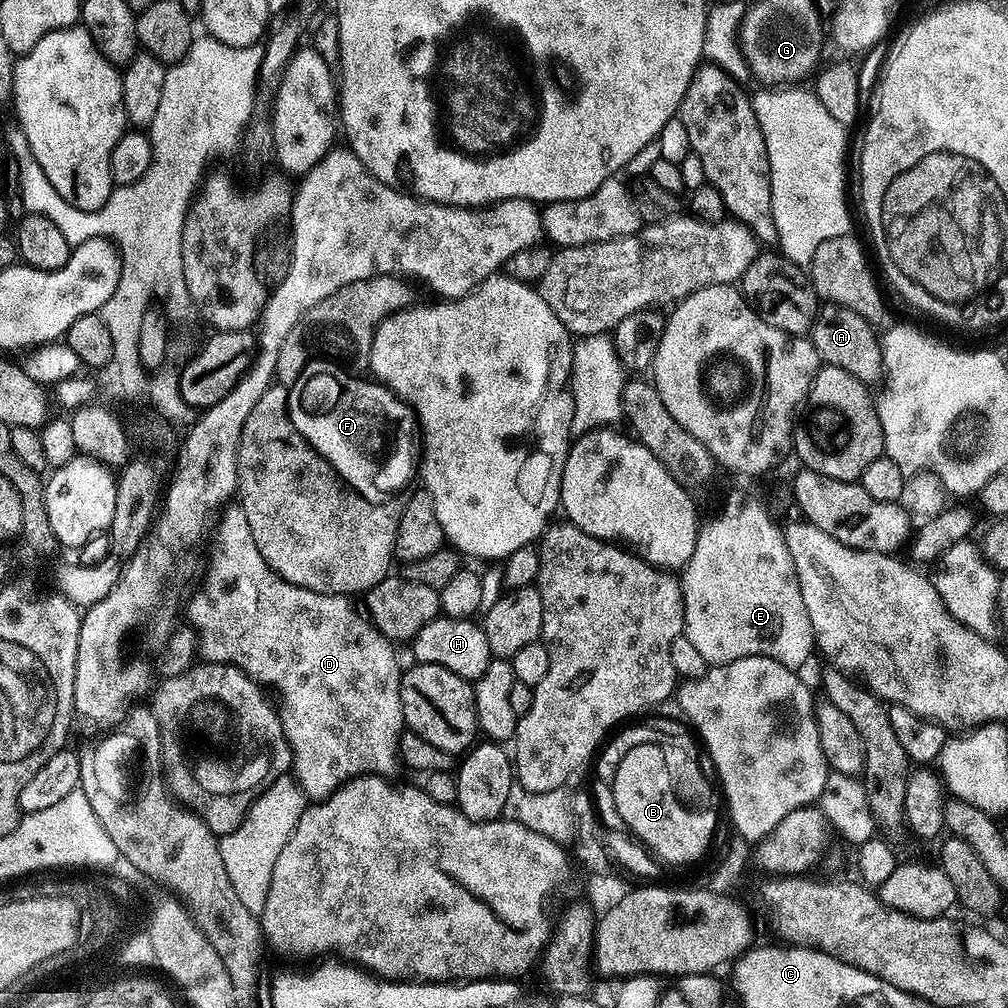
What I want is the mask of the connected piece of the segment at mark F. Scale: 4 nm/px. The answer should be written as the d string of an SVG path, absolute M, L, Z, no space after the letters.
M312 358L305 368L299 374L296 381L288 388L288 417L290 422L294 422L294 426L298 430L298 434L302 434L302 438L308 440L309 446L328 463L335 472L348 484L359 496L367 496L369 498L388 498L399 488L404 488L408 484L408 479L412 476L412 471L417 471L418 468L418 421L411 408L396 395L395 392L389 390L385 385L379 382L373 382L371 379L359 380L359 375L353 374L351 376L348 372L343 372L339 368L339 363L333 362L331 364L328 360L317 360Z

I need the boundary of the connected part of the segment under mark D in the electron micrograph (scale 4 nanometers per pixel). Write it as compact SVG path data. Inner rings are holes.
M229 503L219 513L214 524L214 531L210 536L210 547L207 549L207 556L208 569L204 572L204 581L201 582L200 589L193 594L192 601L188 604L188 616L186 612L187 623L196 632L195 639L198 641L199 655L204 655L201 657L210 664L232 664L236 668L243 670L251 680L255 680L257 684L265 689L273 688L276 691L276 696L280 699L280 709L278 709L280 731L283 739L285 741L288 739L288 748L292 751L293 770L291 769L291 771L294 773L294 779L303 790L305 797L312 802L326 800L332 793L341 788L347 780L352 780L356 776L392 778L392 775L396 772L396 767L400 768L402 764L400 759L400 737L406 731L404 715L402 714L402 698L400 697L402 664L396 661L396 652L392 649L395 648L393 641L387 640L373 626L367 615L359 607L356 609L352 605L353 601L349 597L331 596L314 590L306 590L302 586L294 586L290 582L283 580L268 565L266 558L262 558L262 554L258 554L258 545L254 543L254 534L250 534L250 522L239 503Z

